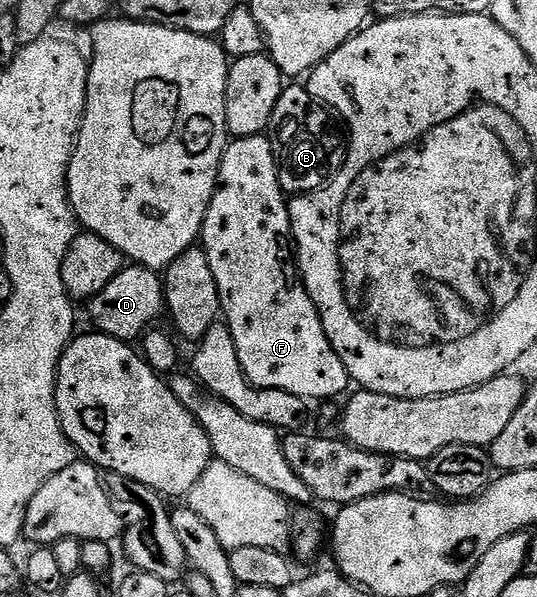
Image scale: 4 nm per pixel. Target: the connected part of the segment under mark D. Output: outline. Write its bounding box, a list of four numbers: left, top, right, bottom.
[91,264,165,342]

